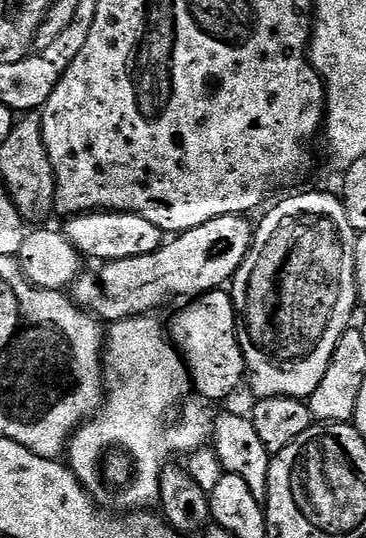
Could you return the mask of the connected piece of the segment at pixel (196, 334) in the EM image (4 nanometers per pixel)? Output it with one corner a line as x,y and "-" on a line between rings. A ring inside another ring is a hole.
214,290
206,292
194,299
190,308
179,313
173,320
173,336
176,347
183,353
183,359
191,373
191,384
209,400
225,400
246,379
245,355
241,353
241,337
239,335
239,317
233,297
228,291

